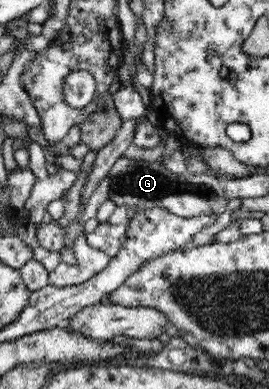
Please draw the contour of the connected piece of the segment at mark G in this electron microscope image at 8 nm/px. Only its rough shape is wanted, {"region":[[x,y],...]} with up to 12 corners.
{"region":[[120,155],[78,221],[116,207],[186,218],[226,211],[215,176]]}

